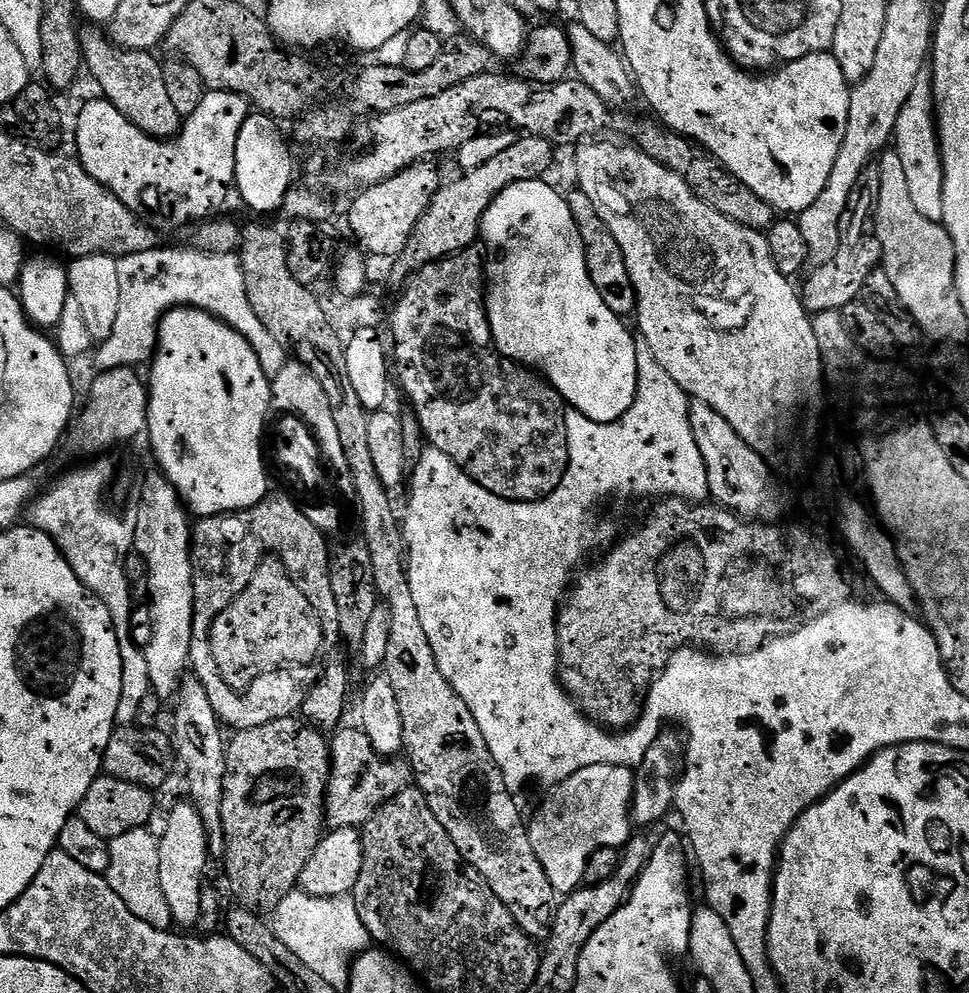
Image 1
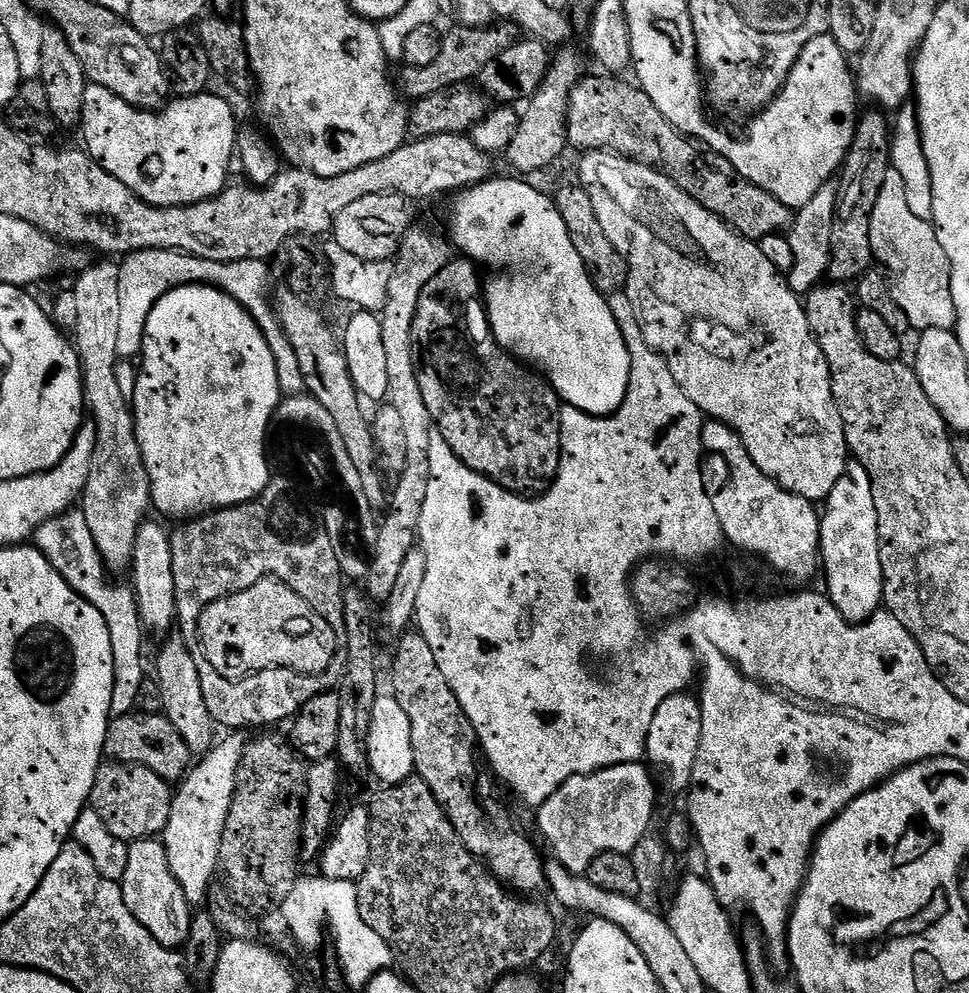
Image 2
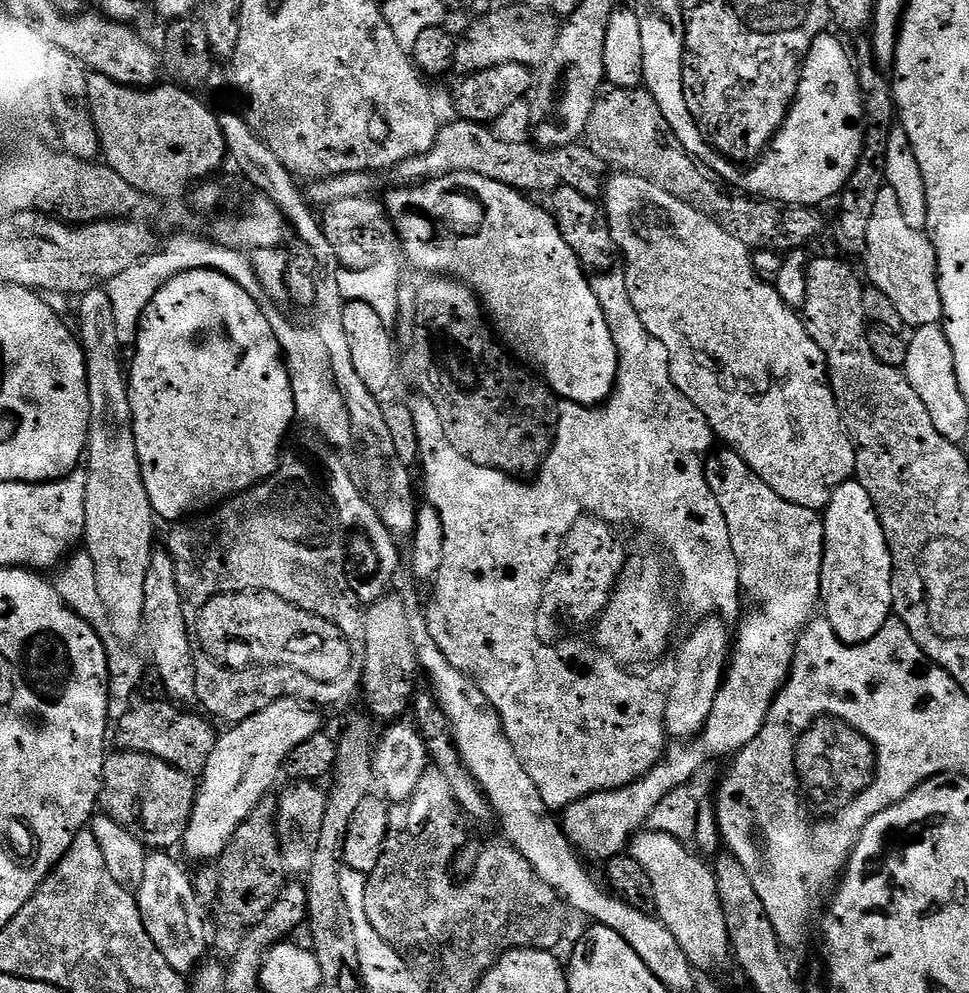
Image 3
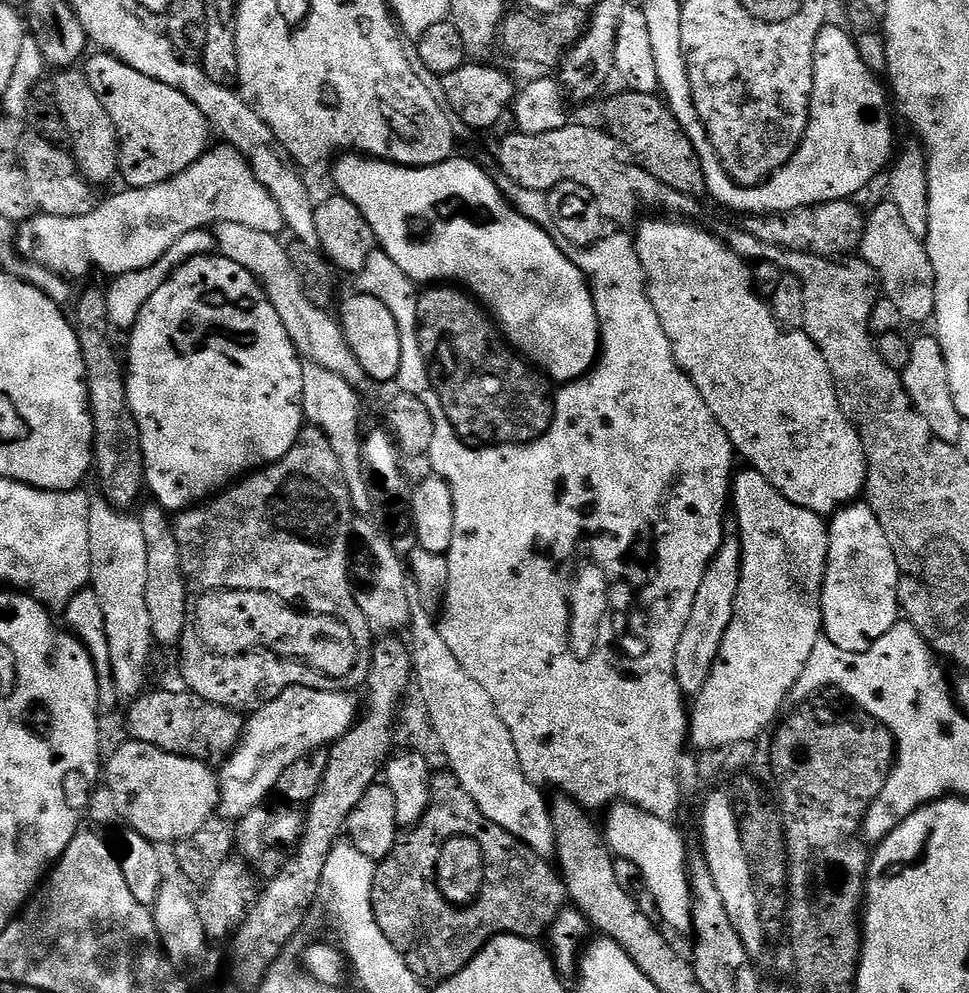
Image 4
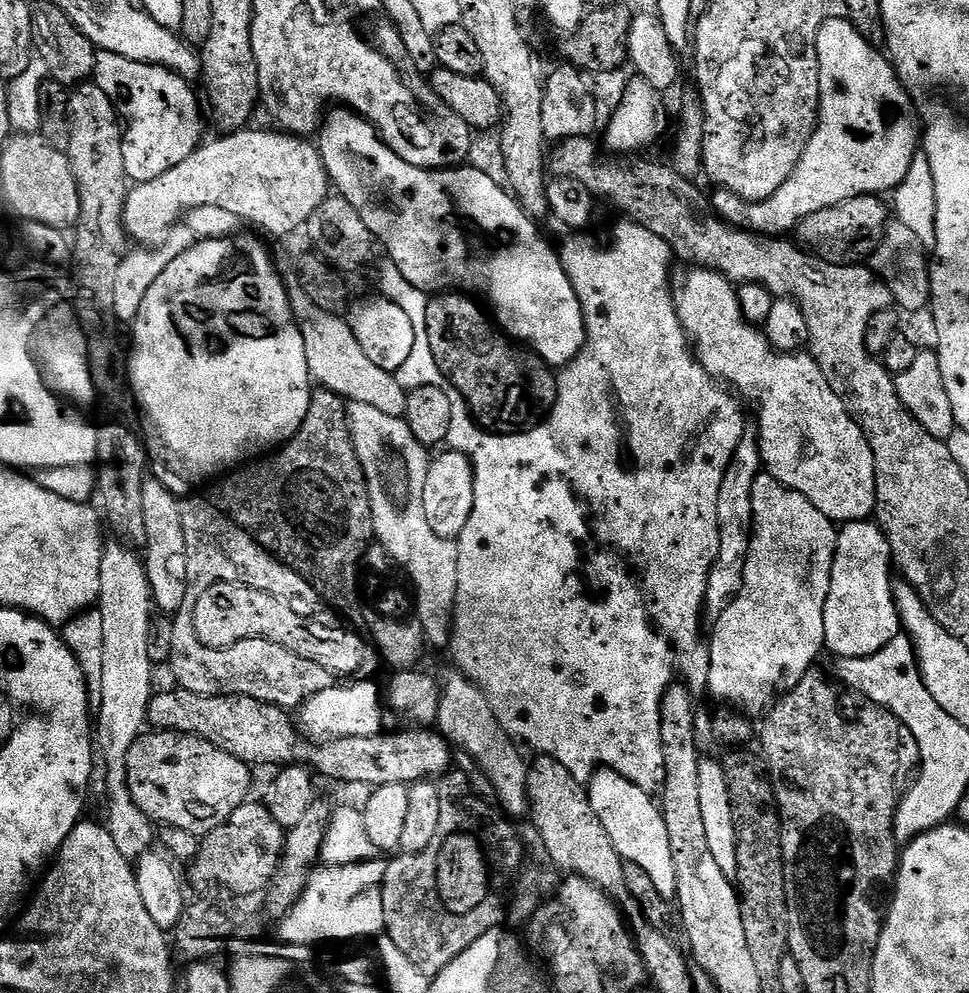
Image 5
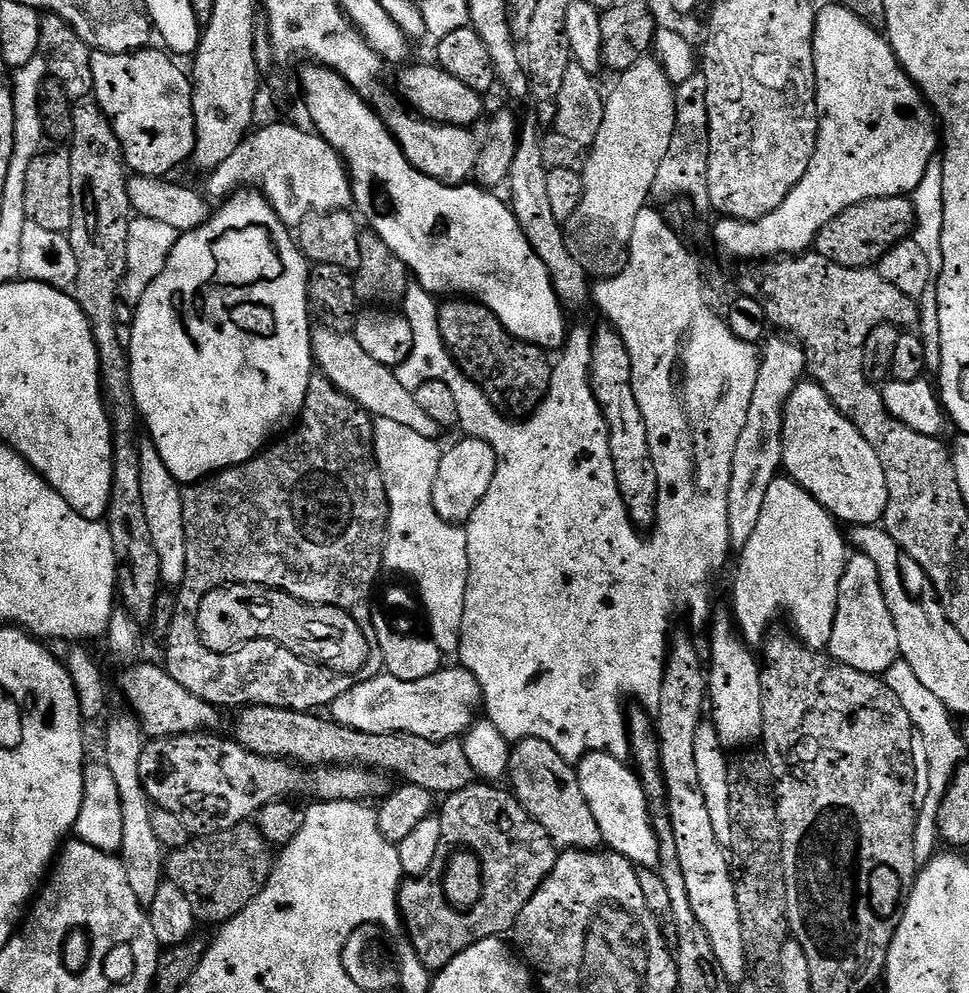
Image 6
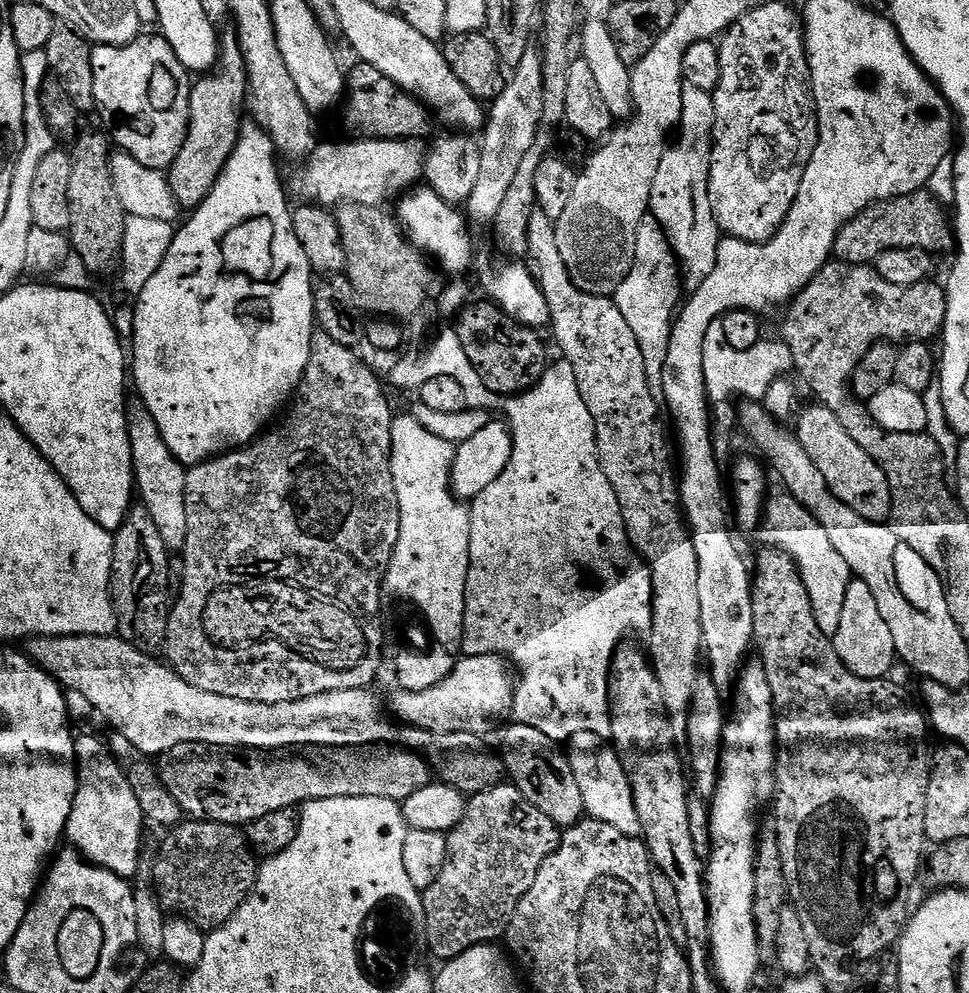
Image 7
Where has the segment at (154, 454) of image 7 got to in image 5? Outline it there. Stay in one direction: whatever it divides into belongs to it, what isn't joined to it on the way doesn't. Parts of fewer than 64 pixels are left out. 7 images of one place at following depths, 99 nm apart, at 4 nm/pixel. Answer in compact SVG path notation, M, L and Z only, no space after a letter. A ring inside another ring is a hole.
M155 478L144 481L142 486L142 511L146 522L146 544L142 549L144 569L152 587L152 603L161 613L175 614L180 611L182 602L186 602L188 589L188 575L186 574L186 534L182 530L182 510L180 500L162 482Z

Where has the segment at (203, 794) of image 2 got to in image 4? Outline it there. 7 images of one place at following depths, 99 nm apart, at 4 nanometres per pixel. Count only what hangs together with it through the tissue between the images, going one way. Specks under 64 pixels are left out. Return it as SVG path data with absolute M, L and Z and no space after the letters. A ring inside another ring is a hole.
M288 688L279 694L278 698L274 698L268 705L262 706L260 709L253 711L251 715L247 717L244 726L244 737L240 740L240 745L236 747L236 751L231 756L227 757L223 761L224 769L219 769L218 775L220 777L220 807L218 809L219 815L223 817L225 821L236 822L239 821L241 816L244 816L250 810L261 807L269 799L268 795L273 795L277 782L282 778L282 774L286 774L286 770L290 766L294 766L294 762L298 762L298 758L302 758L308 752L319 752L327 749L329 746L336 743L337 740L341 740L350 731L353 724L358 719L358 708L356 712L356 700L355 695L352 692L327 692L326 690L314 690L306 688Z

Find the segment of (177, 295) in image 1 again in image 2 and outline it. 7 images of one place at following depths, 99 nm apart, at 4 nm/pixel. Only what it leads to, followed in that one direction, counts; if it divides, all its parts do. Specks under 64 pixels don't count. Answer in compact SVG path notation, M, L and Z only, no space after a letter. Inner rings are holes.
M142 250L141 252L134 252L123 257L124 264L119 265L120 277L118 278L118 298L120 300L120 316L118 318L118 354L121 358L136 358L139 357L142 351L144 342L144 327L146 326L146 318L150 318L150 310L158 302L158 298L162 298L171 288L180 288L183 284L210 284L213 288L222 289L226 295L234 297L241 306L254 318L254 322L262 330L262 334L266 338L266 342L270 346L270 354L274 354L274 362L278 366L278 382L280 383L281 393L298 396L305 391L304 379L302 378L302 370L298 366L298 358L294 354L294 346L290 342L290 338L282 330L280 320L276 317L276 309L274 307L273 297L270 295L270 288L268 292L268 267L269 265L262 260L243 260L242 262L210 262L206 258L198 258L197 256L187 256L185 252L171 252L170 250Z

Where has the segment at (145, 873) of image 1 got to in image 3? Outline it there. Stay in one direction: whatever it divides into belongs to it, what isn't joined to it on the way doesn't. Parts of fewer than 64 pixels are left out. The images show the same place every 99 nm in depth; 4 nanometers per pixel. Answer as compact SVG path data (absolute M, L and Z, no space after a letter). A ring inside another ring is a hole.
M149 851L146 874L142 874L135 897L146 934L150 934L150 942L158 946L162 958L166 958L174 970L182 974L191 973L205 959L204 951L208 948L208 928L204 925L206 908L196 897L193 877L188 872L184 873L183 866L167 851Z

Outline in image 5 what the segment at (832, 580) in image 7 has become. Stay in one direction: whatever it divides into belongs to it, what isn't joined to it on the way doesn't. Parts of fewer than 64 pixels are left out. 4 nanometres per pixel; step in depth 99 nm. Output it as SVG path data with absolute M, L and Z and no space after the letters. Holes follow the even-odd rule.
M761 471L754 482L752 541L742 590L711 625L712 641L706 644L706 685L714 699L733 704L733 709L743 710L749 717L759 717L767 713L777 697L798 686L798 682L813 671L812 663L825 651L823 614L830 594L837 533L834 521L826 518L810 498L802 498L802 494L782 486L768 472Z

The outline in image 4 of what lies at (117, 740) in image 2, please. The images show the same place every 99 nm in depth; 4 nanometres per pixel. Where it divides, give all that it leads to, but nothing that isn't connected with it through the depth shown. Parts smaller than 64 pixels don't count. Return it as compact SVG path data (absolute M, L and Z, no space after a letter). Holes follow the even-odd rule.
M145 691L131 701L127 735L138 742L158 746L170 754L189 756L195 760L211 761L211 756L227 758L236 751L244 737L245 717L239 711L206 702L198 694L180 692Z

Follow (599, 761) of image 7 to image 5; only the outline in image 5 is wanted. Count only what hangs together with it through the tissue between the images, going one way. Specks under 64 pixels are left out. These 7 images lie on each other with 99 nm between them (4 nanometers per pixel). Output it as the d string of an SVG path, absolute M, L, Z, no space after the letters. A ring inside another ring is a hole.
M597 768L586 785L586 791L594 814L598 814L598 822L602 822L620 859L634 866L642 866L642 870L650 874L658 894L670 902L675 901L678 878L674 874L674 854L670 854L670 834L666 830L659 803L649 793L634 786L634 782L622 778L622 774L613 768Z

